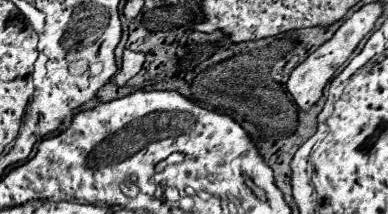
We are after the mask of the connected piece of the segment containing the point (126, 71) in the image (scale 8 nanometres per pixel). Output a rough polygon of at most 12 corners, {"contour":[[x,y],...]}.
{"contour":[[126,49],[114,83],[122,87],[140,71],[144,53]]}

